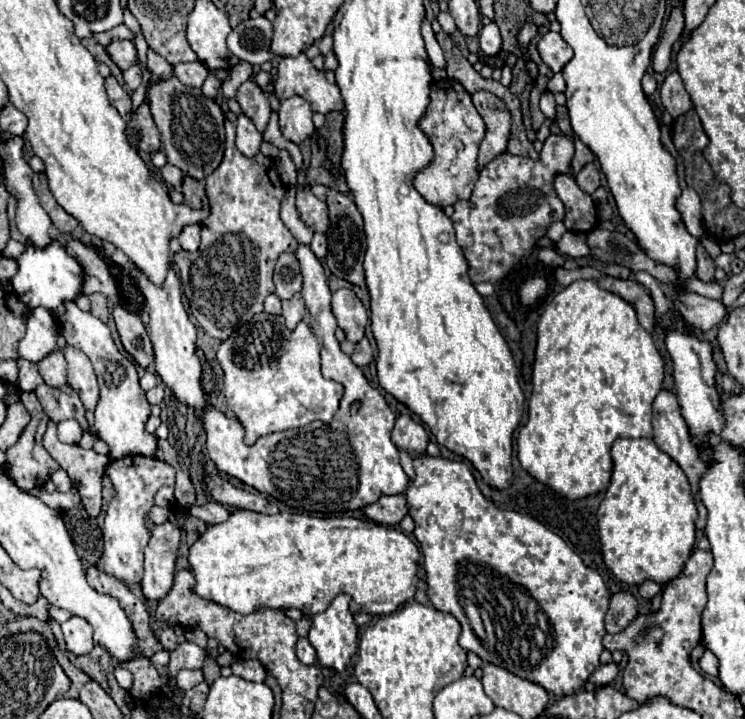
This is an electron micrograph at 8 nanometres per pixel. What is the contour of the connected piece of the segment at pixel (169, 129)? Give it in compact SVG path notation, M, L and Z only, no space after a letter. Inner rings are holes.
M176 76L160 80L150 86L148 92L152 118L162 134L162 150L168 162L180 168L186 176L204 180L222 162L224 154L224 112L222 108L206 98L200 88L188 88L180 84Z

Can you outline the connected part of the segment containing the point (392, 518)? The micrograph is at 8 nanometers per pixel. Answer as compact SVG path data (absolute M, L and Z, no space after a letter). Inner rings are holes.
M404 494L394 496L380 496L374 504L364 508L366 518L386 524L386 526L398 526L400 520L408 514L408 500Z

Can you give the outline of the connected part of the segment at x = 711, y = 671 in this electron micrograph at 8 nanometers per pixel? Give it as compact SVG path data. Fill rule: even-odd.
M706 650L704 656L700 658L700 668L702 668L708 676L718 676L718 660L716 660L716 656L714 656L710 650Z

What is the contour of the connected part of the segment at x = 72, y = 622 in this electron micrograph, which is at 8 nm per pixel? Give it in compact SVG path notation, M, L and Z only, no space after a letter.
M72 616L68 622L62 624L62 634L66 640L66 648L72 654L90 654L94 648L94 638L92 638L92 626L80 618Z

